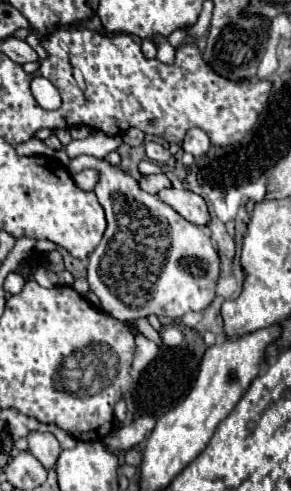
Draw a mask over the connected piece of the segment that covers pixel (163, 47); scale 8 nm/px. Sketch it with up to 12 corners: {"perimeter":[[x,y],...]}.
{"perimeter":[[156,34],[152,38],[158,48],[156,58],[164,64],[174,62],[174,46]]}

